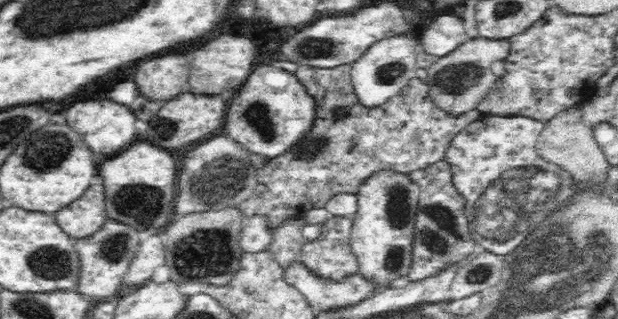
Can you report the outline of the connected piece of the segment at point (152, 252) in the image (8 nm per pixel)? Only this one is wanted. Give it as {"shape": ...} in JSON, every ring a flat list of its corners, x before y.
{"shape":[[153,234,145,240,141,240,138,248,136,249,135,257,124,275,124,283,131,286,133,285,135,289,142,287,147,282,151,282,151,277,153,277,153,269,155,267,161,267,161,265,166,265,166,251,165,244,162,241,162,236]]}

